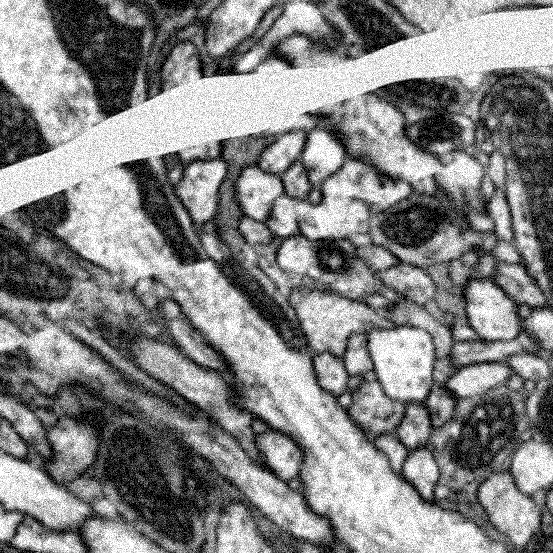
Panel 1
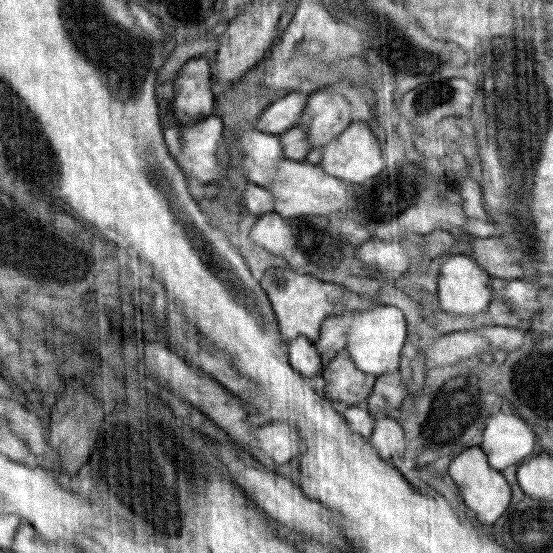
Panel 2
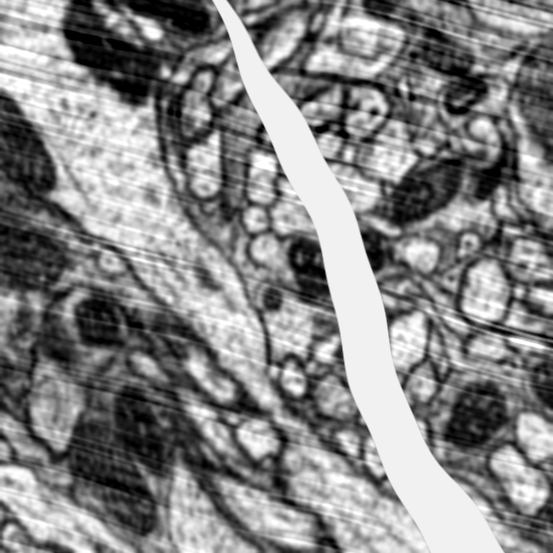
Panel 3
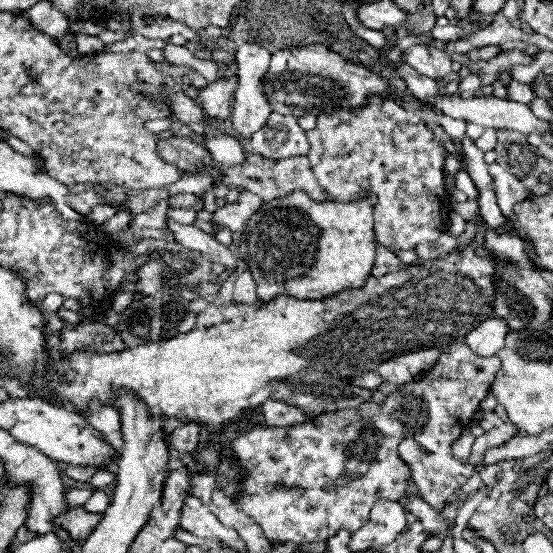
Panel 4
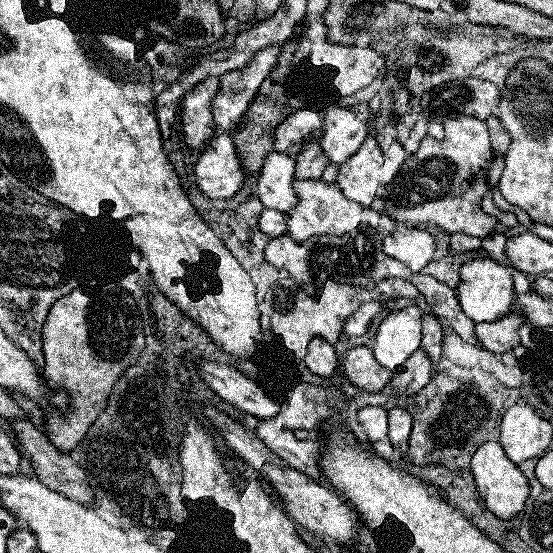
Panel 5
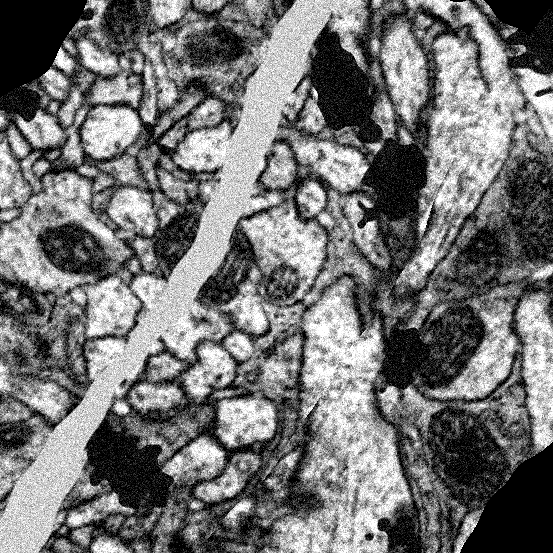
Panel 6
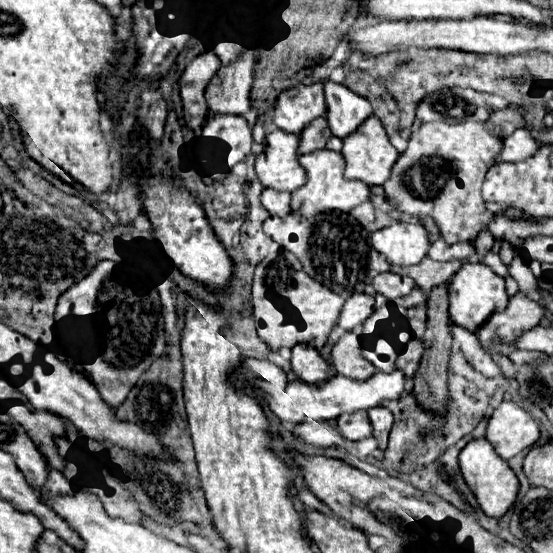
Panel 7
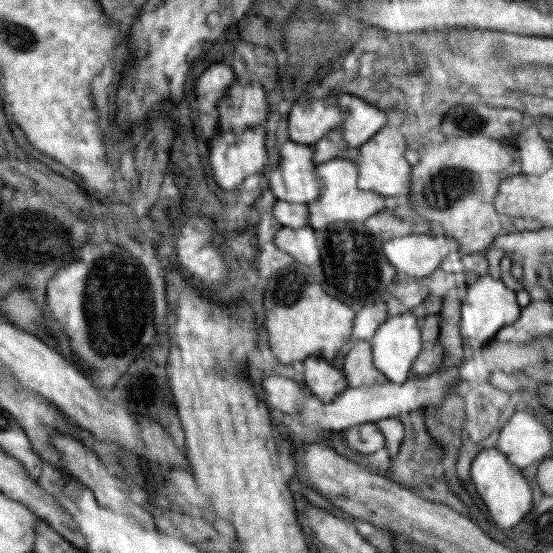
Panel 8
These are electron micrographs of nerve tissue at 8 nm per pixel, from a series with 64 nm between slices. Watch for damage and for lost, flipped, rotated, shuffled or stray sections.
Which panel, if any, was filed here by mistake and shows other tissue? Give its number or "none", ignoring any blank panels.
4

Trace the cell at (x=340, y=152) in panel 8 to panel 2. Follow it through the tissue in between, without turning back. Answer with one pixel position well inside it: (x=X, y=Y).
(x=295, y=144)

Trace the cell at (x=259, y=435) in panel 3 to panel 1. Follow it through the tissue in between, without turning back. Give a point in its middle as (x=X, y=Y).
(x=281, y=453)

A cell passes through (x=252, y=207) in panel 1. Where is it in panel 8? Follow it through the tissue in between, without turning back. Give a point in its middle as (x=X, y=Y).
(x=296, y=180)

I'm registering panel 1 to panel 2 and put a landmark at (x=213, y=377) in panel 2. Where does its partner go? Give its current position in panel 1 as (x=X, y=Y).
(x=219, y=376)

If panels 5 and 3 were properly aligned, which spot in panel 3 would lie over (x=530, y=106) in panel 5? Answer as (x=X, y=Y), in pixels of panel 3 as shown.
(x=548, y=106)

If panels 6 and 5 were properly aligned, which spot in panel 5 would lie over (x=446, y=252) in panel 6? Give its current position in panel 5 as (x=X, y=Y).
(x=172, y=396)

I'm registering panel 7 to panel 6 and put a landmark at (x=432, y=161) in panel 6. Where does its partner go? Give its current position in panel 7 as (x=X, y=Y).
(x=258, y=488)

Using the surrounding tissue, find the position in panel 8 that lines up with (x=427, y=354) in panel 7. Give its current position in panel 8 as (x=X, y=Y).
(x=438, y=366)

